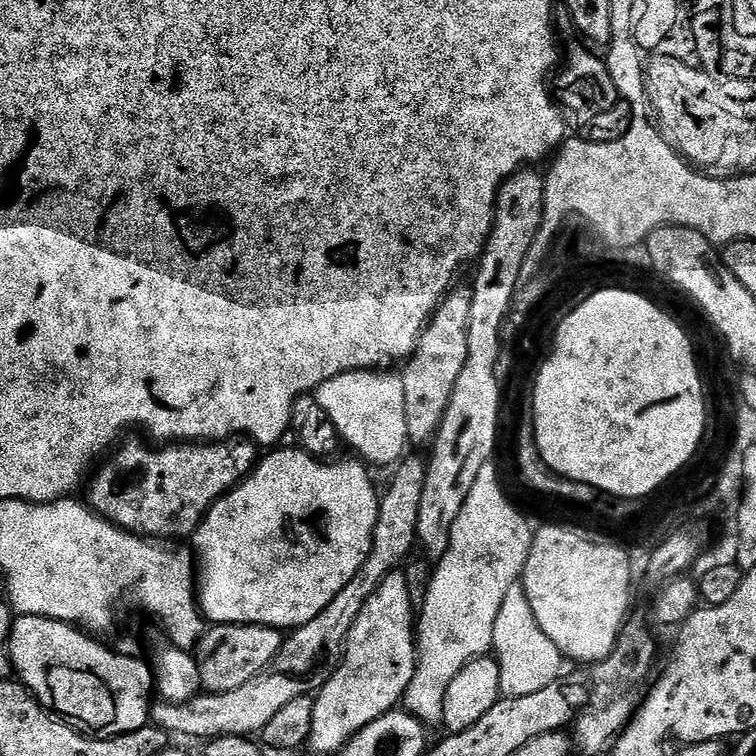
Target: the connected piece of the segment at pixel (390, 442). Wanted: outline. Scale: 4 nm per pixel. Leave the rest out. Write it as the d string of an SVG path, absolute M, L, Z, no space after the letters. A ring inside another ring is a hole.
M388 370L338 374L338 378L322 382L322 386L314 393L318 406L326 410L326 418L334 422L341 441L345 445L349 444L357 452L353 453L369 465L395 465L405 455L404 448L409 447L406 434L406 394L402 391L400 376L392 374Z

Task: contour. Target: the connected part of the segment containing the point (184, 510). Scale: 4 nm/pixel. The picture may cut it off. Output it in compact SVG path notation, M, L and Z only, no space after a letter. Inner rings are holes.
M247 438L219 442L172 442L167 446L143 444L140 440L128 440L122 444L111 453L112 460L105 459L95 469L92 485L91 480L87 485L86 503L96 515L117 524L124 531L160 542L176 542L179 536L191 537L212 504L248 477L258 463L257 445Z

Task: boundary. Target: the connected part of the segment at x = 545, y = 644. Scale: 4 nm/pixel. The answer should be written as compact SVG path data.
M523 583L510 586L502 601L502 610L498 610L498 619L494 621L492 652L500 668L500 691L504 696L534 694L534 690L543 690L550 682L561 679L565 671L566 658L558 646L542 634L542 626L538 626L538 618L534 618L534 610L530 610L530 598L526 598Z

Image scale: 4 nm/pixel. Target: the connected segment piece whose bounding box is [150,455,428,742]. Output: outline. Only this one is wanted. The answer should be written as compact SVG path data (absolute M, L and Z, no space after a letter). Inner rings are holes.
M423 455L421 457L410 456L401 459L395 465L394 471L396 473L393 474L392 481L388 484L388 493L383 493L380 496L378 522L374 526L374 538L370 546L370 554L366 558L366 562L362 562L362 570L358 570L358 574L354 574L354 578L350 578L346 587L338 590L334 602L330 602L330 606L326 606L326 610L322 610L322 614L318 614L318 618L310 618L310 622L306 622L301 628L291 629L289 636L292 637L289 640L287 637L281 643L278 654L274 654L271 662L262 670L258 670L258 674L254 674L254 678L250 678L250 682L242 682L242 686L238 686L238 690L201 694L187 704L153 703L150 708L150 720L155 727L169 734L177 732L180 736L193 736L194 739L200 740L199 742L207 742L219 736L247 736L252 738L262 731L287 704L294 702L294 698L312 696L319 692L321 686L332 677L332 669L336 667L340 653L344 651L344 643L350 634L350 626L354 626L355 620L358 619L358 613L361 612L362 606L366 606L370 594L374 594L374 590L378 590L382 580L391 572L397 571L401 567L400 563L411 554L412 548L414 552L417 547L418 509L420 509L422 503L422 486L426 486L428 466Z

